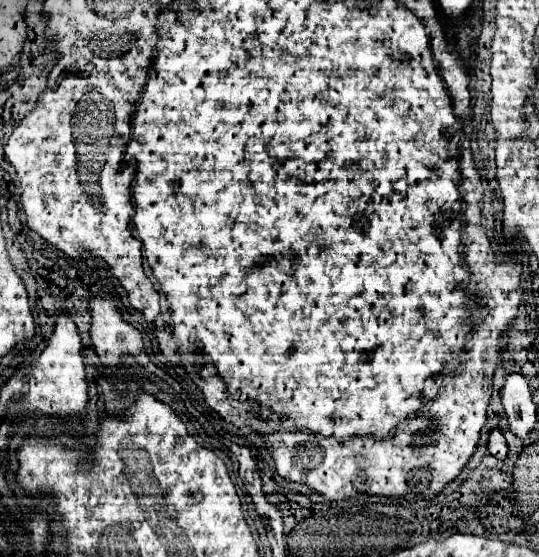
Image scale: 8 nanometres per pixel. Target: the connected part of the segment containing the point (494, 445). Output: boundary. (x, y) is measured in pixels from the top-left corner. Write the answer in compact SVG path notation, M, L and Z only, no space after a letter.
M495 427L495 429L489 433L487 449L489 449L489 453L495 455L497 459L505 459L505 457L507 457L507 443L505 443L505 437L503 437L503 433L499 431L499 427Z

